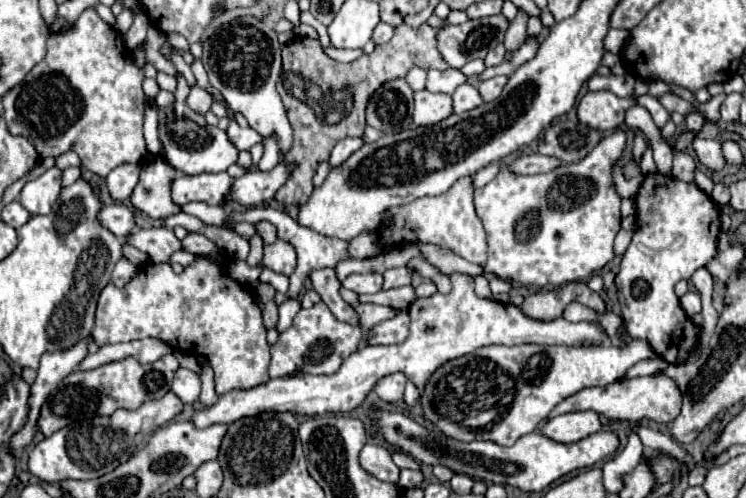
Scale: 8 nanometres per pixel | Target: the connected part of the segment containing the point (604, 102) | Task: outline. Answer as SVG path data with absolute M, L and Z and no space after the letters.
M611 91L585 93L577 105L577 119L583 125L589 125L599 131L615 129L623 123L625 111L635 105L633 97L617 97Z

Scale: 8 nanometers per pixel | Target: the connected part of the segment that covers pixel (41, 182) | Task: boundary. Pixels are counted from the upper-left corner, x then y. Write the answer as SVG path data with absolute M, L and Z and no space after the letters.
M51 167L33 181L27 181L19 193L19 203L31 215L47 215L61 191L61 169Z

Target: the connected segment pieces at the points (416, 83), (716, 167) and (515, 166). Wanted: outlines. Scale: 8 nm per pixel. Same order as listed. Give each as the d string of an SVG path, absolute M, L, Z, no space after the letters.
M413 67L409 73L407 73L407 83L409 83L409 87L413 91L420 91L425 89L426 86L426 71L423 71L423 69L419 69L419 67Z
M695 139L693 141L693 149L695 155L699 159L699 163L703 163L707 169L711 171L721 171L725 167L725 157L721 151L721 143L713 141L713 139Z
M533 153L533 155L523 155L519 159L515 159L509 169L517 175L537 175L537 173L547 173L547 171L553 171L555 167L559 167L559 159L553 159L553 157L547 157L547 155L539 155L539 153Z

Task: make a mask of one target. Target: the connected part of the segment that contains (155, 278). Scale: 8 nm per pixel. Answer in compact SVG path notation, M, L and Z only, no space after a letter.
M197 257L197 261L185 267L181 275L175 275L171 271L171 265L167 263L161 265L149 263L143 265L141 271L135 275L135 279L129 281L123 289L107 285L99 295L93 341L101 347L109 343L155 337L165 341L175 351L181 349L181 351L189 351L191 355L209 357L209 363L215 371L215 391L217 395L223 395L233 389L251 389L269 381L267 369L271 357L269 357L269 345L265 333L267 329L263 327L261 311L255 303L253 293L245 285L231 279L217 259Z

